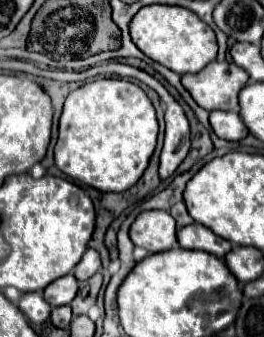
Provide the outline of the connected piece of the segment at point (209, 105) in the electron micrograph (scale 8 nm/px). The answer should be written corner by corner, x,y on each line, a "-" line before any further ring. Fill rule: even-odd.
212,61
198,73
182,75
184,89
206,111
238,111
238,93
246,83
248,73
228,61

